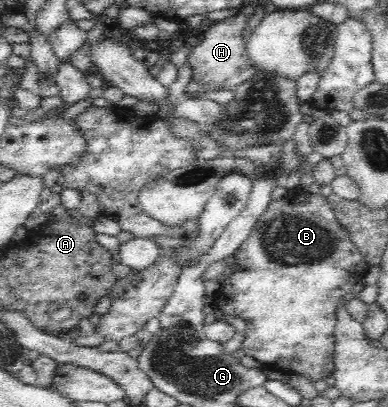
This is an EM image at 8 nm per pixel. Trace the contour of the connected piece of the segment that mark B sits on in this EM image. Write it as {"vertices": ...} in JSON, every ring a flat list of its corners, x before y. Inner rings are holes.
{"vertices":[[297,188,294,193,288,193,276,201,271,201,266,211,258,218,257,224,247,237,247,240,242,242,241,246,234,252,234,258,235,264,233,273,219,283,219,290,217,290,213,298,213,306,215,309,218,308,218,310,229,317,229,319,236,319,236,322,241,322,240,325,245,334,245,339,242,343,244,354,253,356,255,360,264,364,264,368,269,370,279,372,287,371,291,374,295,373,309,376,309,380,312,381,312,383,331,375,334,372,334,362,332,361,334,346,336,345,334,330,337,325,336,313,339,308,339,302,347,292,351,292,355,284,362,281,368,266,363,255,359,252,357,245,353,243,349,231,347,231,347,229,339,223,337,217,335,217,335,211,331,208,328,198]]}

